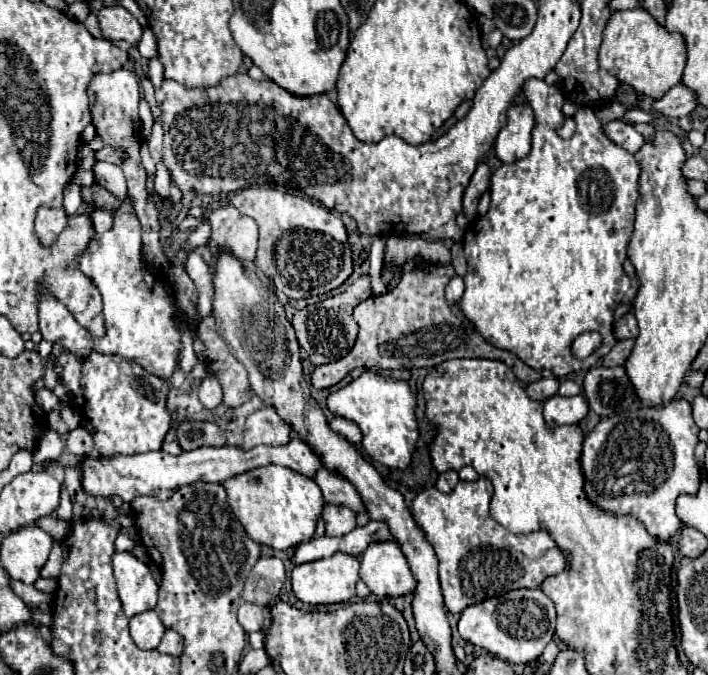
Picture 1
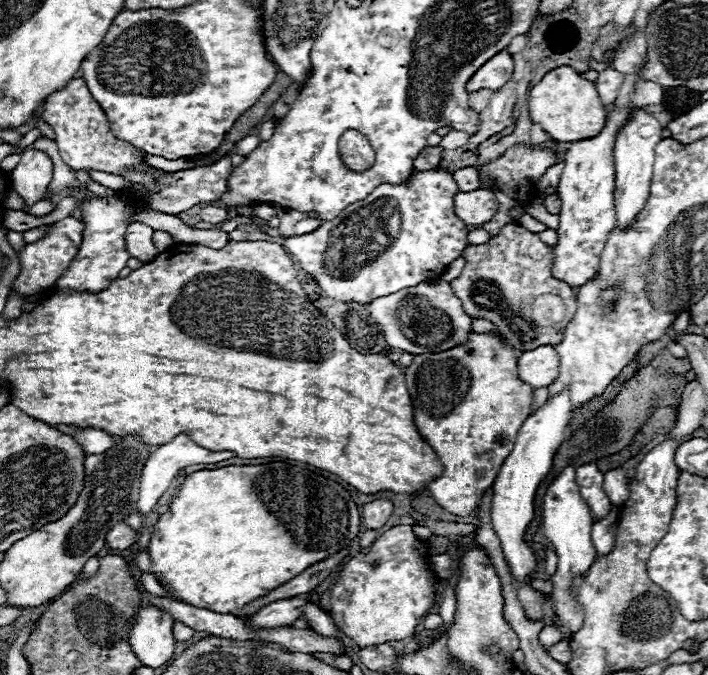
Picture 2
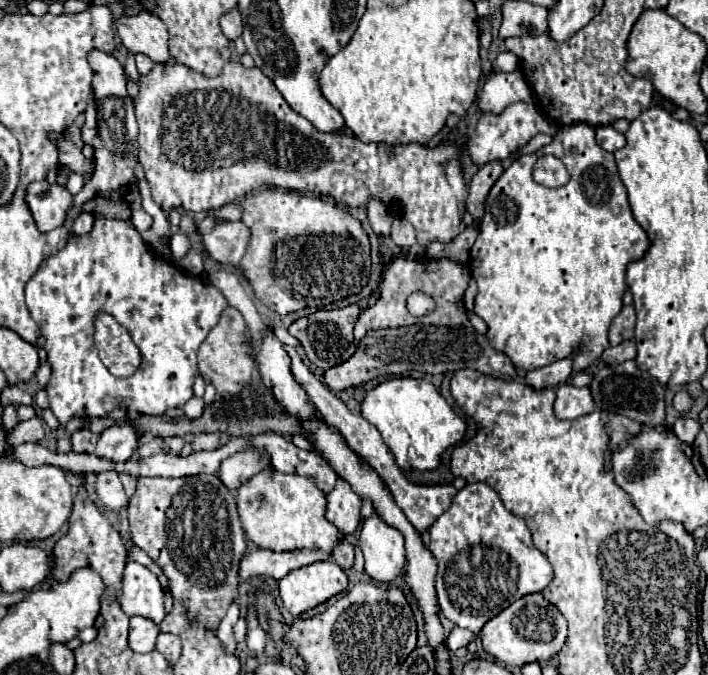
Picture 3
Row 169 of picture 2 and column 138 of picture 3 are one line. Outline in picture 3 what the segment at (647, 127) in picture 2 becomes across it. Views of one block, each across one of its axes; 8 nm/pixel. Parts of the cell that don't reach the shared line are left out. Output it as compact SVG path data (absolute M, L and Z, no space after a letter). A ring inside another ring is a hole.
M132 616L130 618L130 648L134 652L152 652L154 644L156 644L156 636L158 636L158 628L152 620L144 618L144 616Z

